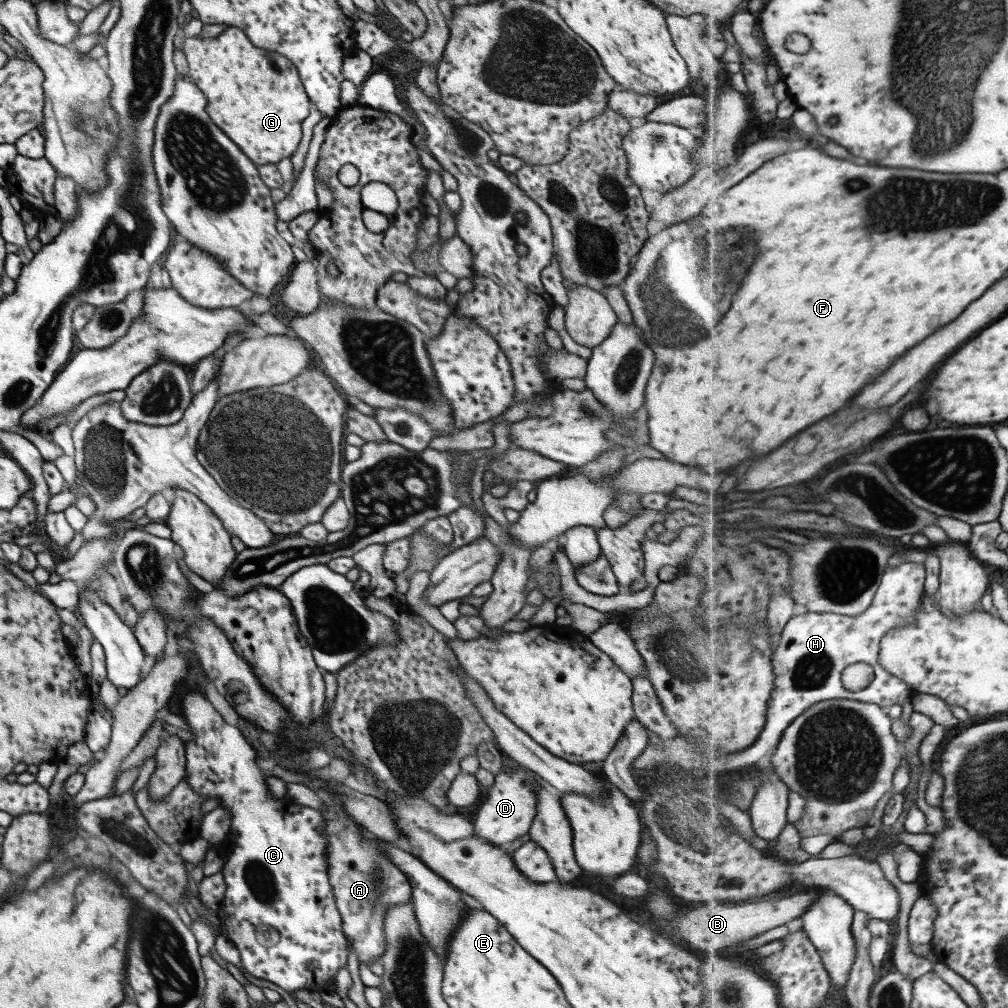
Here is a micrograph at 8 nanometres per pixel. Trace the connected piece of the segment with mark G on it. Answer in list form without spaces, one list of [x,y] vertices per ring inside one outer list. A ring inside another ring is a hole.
[[[181,27],[178,32],[177,37],[183,39],[187,75],[206,96],[205,109],[213,124],[257,167],[290,157],[309,108],[294,64],[277,52],[257,48],[237,27],[226,27],[212,38],[184,37]]]

